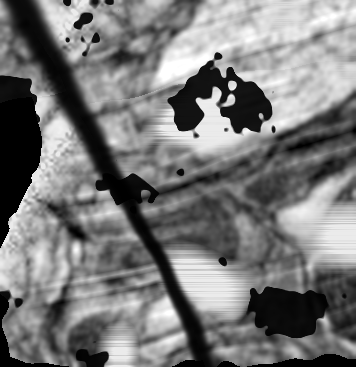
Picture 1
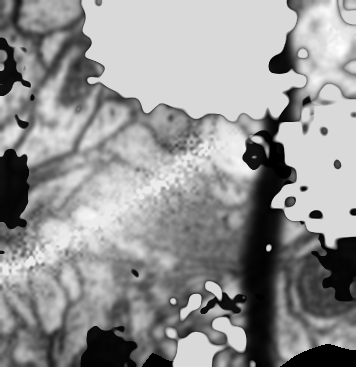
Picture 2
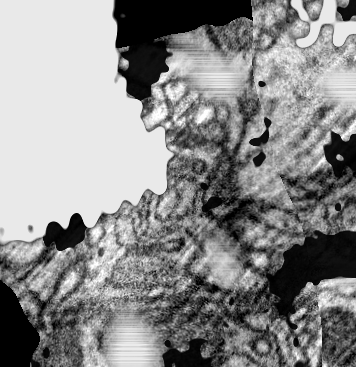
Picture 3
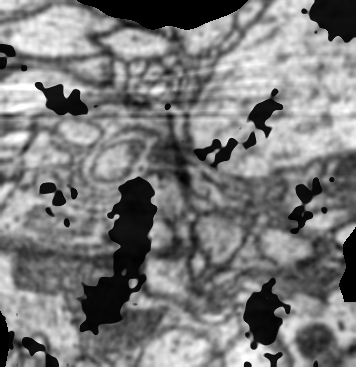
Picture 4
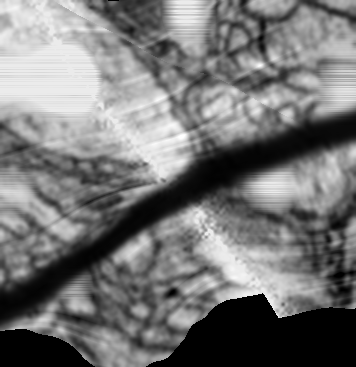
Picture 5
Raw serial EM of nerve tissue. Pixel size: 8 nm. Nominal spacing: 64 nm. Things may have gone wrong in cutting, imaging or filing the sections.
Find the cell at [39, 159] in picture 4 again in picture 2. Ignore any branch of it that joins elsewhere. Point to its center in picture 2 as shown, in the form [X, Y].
[137, 147]

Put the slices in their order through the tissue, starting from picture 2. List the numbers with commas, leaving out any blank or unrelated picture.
2, 1, 5, 3, 4

